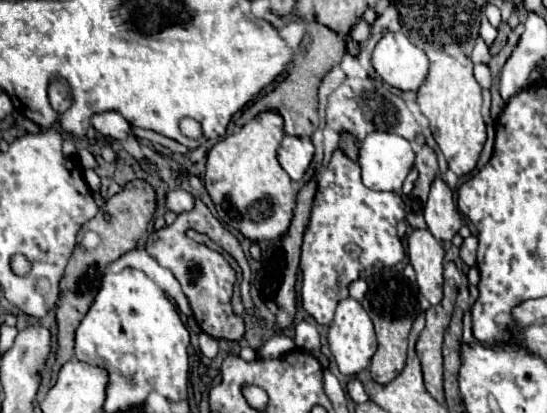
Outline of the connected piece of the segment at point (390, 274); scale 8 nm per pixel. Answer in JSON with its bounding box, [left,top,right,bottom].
[361,269,417,385]

